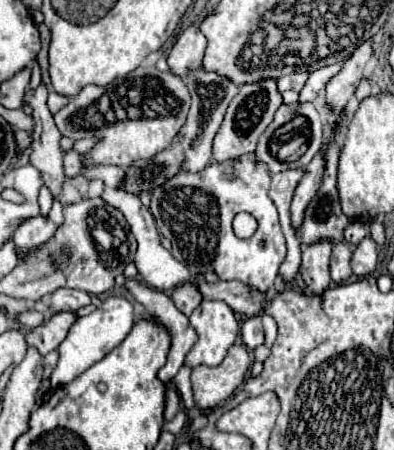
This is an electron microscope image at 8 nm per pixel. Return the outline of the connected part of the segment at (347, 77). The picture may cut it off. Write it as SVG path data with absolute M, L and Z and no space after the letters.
M364 42L352 52L350 58L346 58L340 72L332 76L330 82L326 84L326 110L340 112L348 104L348 100L354 96L358 88L358 82L362 80L362 72L370 56L372 56L372 44Z

